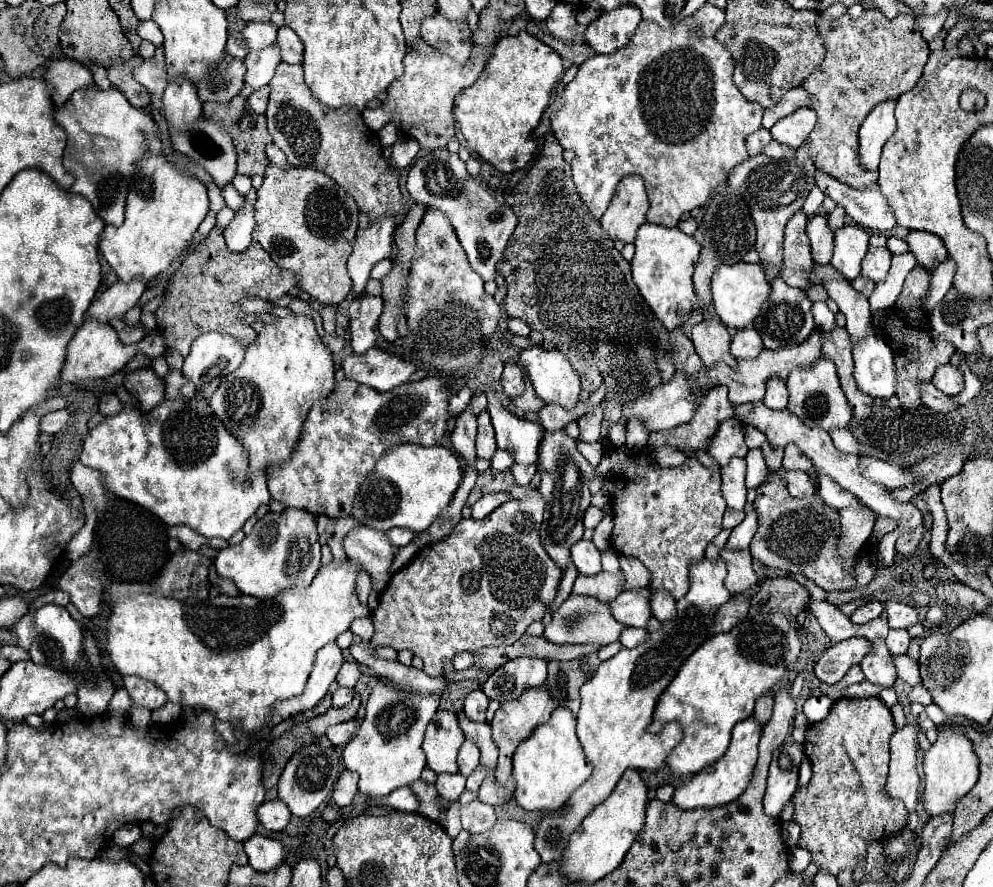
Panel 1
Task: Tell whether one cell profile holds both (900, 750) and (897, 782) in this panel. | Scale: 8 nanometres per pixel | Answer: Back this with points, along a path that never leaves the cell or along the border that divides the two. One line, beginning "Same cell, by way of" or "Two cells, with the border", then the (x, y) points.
Same cell, by way of (903, 766)

